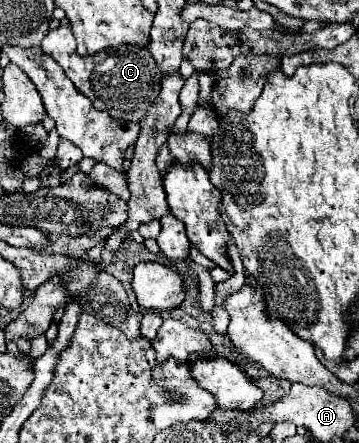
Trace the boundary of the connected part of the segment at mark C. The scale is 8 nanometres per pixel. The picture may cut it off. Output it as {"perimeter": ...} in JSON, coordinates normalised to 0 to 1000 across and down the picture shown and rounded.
{"perimeter":[[[170,56],[148,70],[136,70],[114,97],[120,115],[159,133],[159,142],[175,151],[181,169],[203,183],[203,192],[248,219],[265,246],[298,251],[320,269],[337,273],[370,273],[387,278],[404,269],[415,242],[432,233],[448,205],[448,156],[426,124],[415,120],[409,102],[337,102],[320,111],[276,115],[253,129],[226,129],[214,120],[209,84],[198,74],[198,56]]]}

